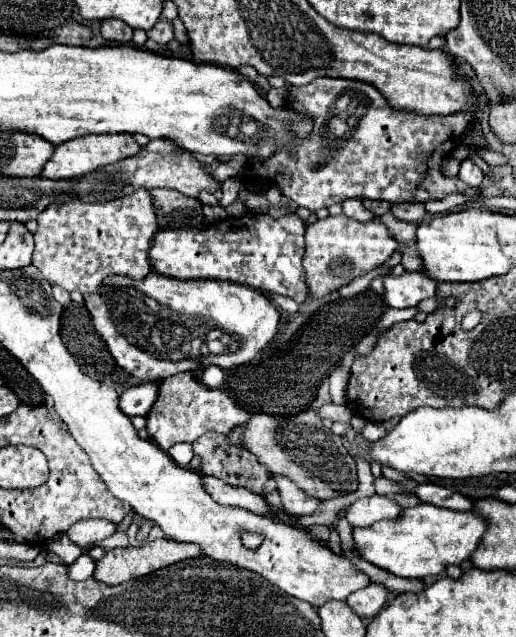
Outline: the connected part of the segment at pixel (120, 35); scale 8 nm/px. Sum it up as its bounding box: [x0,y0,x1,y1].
[101,19,133,43]

